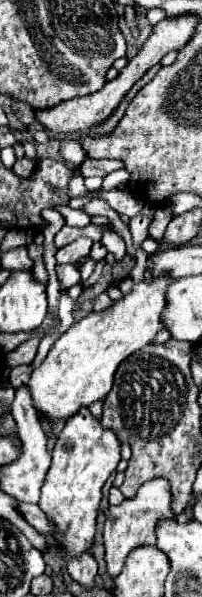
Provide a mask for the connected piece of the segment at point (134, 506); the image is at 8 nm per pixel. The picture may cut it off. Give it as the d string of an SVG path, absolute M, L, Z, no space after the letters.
M155 478L151 482L145 482L137 496L131 500L123 500L117 506L109 508L109 516L103 526L103 542L105 542L105 562L107 562L107 574L117 578L123 570L125 558L131 550L139 546L155 546L155 526L161 518L175 518L171 512L171 492L169 482L163 478Z

